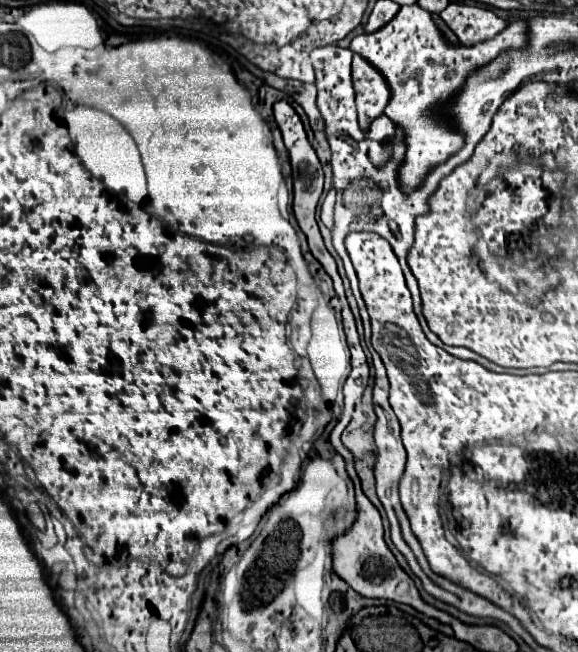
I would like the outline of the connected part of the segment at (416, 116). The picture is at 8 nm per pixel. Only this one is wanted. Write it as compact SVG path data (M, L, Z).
M417 4L401 6L401 12L387 26L373 34L361 34L351 40L351 52L369 60L369 64L379 70L385 80L389 80L389 90L393 90L393 98L389 100L389 106L385 106L385 116L399 122L407 134L407 158L399 172L403 192L409 194L417 190L433 166L441 164L463 146L463 136L443 120L439 110L461 88L465 76L477 66L487 64L499 52L523 48L525 44L525 20L517 20L491 40L479 42L475 46L449 46L445 36L441 36L437 30L431 14Z

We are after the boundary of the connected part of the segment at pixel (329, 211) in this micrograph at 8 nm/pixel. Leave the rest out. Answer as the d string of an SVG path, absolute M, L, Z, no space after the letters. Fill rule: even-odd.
M331 190L323 202L323 208L321 208L321 220L327 228L333 226L333 204L335 204L335 190Z

